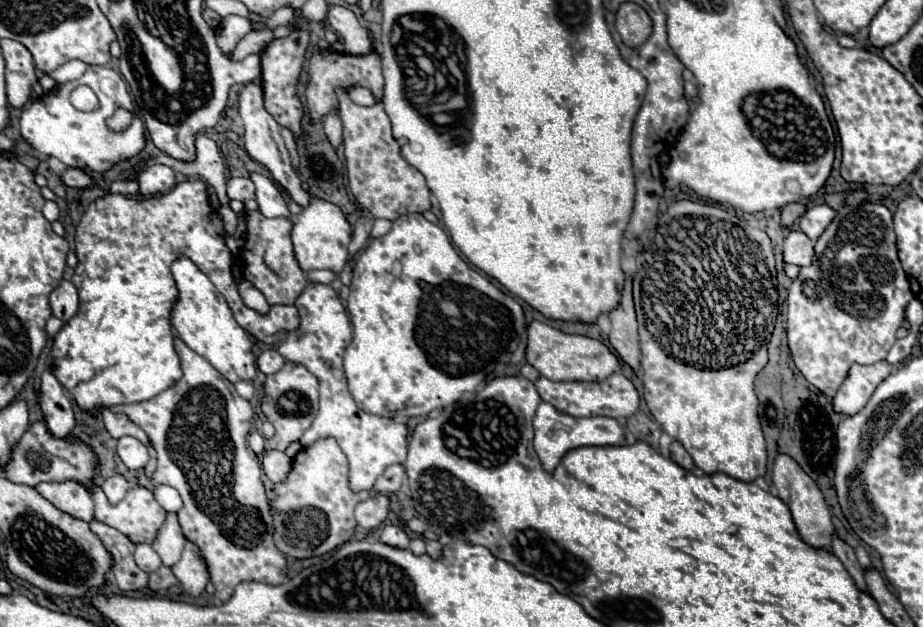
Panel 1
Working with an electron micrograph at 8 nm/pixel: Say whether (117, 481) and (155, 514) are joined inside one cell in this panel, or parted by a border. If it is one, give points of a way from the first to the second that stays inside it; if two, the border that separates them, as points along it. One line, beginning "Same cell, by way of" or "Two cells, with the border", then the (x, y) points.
Two cells, with the border (102, 488), (103, 493), (105, 493), (107, 499), (109, 500), (109, 503), (116, 505), (127, 494), (127, 491), (130, 489), (130, 486), (132, 484)

